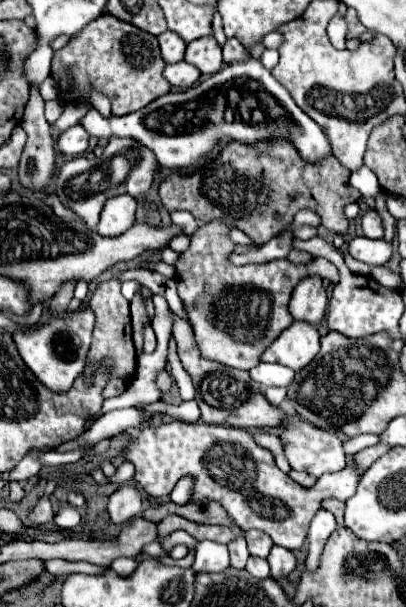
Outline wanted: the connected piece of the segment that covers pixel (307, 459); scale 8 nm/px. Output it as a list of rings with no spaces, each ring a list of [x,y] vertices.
[[[288,416],[280,438],[282,438],[284,452],[286,452],[286,458],[292,466],[292,470],[302,470],[302,472],[308,472],[308,474],[320,478],[326,472],[338,472],[346,466],[346,454],[344,454],[340,438],[336,434],[316,428],[304,420],[296,420],[294,416]]]

